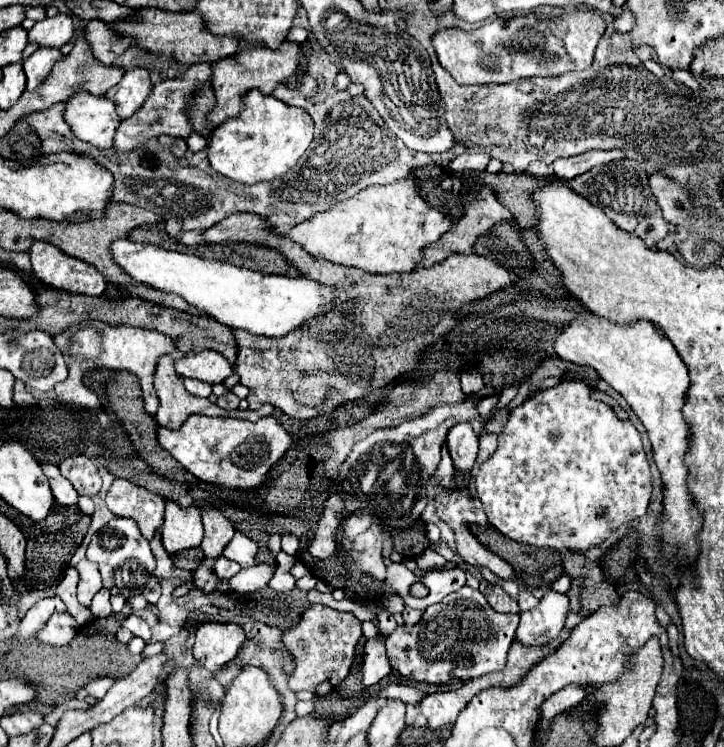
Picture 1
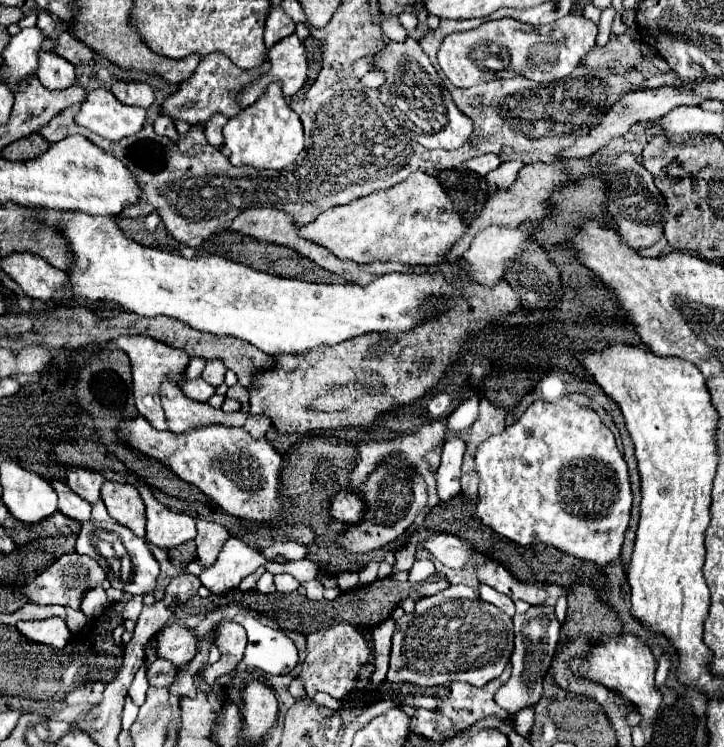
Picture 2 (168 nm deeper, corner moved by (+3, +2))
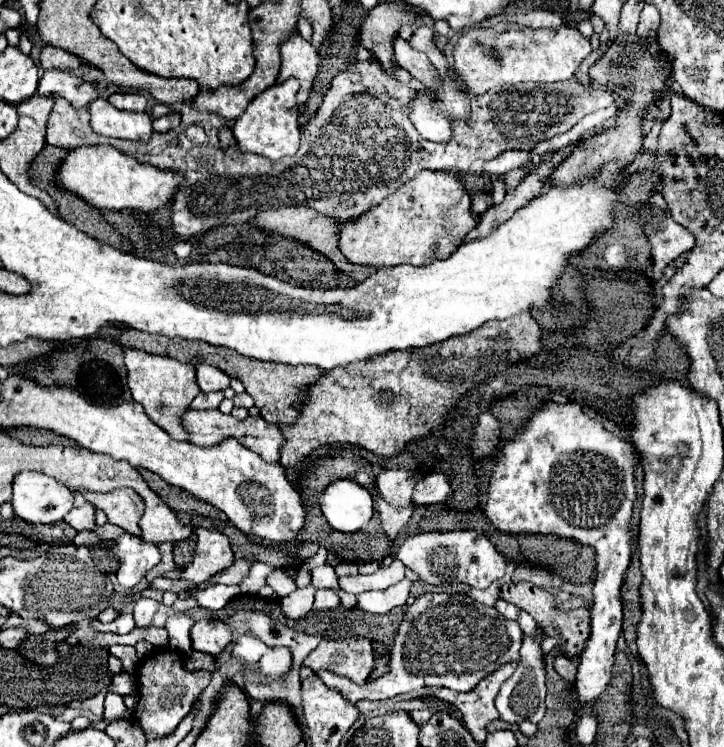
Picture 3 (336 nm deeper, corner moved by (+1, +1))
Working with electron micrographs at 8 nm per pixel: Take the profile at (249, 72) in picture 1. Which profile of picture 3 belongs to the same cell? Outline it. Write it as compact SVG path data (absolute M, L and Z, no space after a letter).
M294 34L292 40L286 40L282 44L280 54L282 54L282 68L280 68L278 82L290 76L298 78L300 80L298 104L304 104L310 96L310 88L318 74L318 66L320 66L318 50L310 42L306 42L300 34Z

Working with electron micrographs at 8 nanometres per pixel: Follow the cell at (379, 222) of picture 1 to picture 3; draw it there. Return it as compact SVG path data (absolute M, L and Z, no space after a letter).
M420 170L408 184L402 184L392 196L372 208L372 212L366 212L340 228L340 252L352 264L362 266L424 266L448 258L474 226L476 218L470 208L468 190L456 174Z

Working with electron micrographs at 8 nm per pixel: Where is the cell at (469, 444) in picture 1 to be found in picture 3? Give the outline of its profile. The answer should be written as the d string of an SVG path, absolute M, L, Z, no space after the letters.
M444 472L430 474L422 478L412 492L412 504L424 506L424 504L436 504L436 502L446 502L448 496L452 494L448 476Z

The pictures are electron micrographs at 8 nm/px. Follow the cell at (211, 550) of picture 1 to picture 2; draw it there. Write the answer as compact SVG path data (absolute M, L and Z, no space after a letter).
M198 519L196 527L198 527L198 535L194 541L198 547L198 561L210 567L218 559L220 547L230 537L230 533L222 525L206 521L206 519Z

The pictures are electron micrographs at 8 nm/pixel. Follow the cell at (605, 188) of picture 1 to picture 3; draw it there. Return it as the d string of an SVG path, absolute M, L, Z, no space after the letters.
M654 192L648 204L640 210L640 222L652 246L652 280L658 282L664 276L664 268L680 254L694 248L694 236L684 226L672 220L666 200L660 192Z

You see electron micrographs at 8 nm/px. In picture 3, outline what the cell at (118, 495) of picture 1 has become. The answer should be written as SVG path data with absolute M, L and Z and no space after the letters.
M120 488L108 494L98 492L82 492L88 502L92 502L96 508L100 508L110 524L120 526L128 534L140 534L138 520L144 512L142 498L132 488Z

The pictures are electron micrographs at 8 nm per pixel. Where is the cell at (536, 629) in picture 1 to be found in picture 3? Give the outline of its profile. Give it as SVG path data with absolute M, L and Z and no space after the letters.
M538 630L538 638L532 640L532 638L524 638L524 644L522 644L522 650L520 650L520 662L518 662L518 668L516 672L504 682L498 698L496 698L496 708L500 712L500 718L508 724L520 724L524 720L530 720L534 724L538 724L544 714L546 714L546 704L544 704L544 698L546 698L546 672L544 672L544 654L540 650L540 640L546 638L542 630Z

